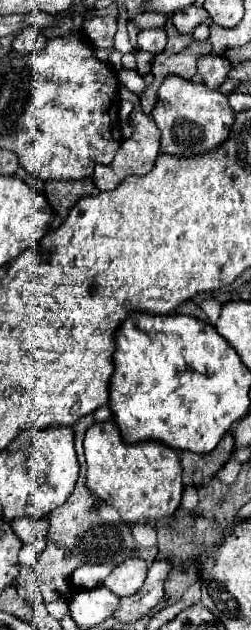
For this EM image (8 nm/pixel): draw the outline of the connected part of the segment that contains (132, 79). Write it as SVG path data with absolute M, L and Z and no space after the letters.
M119 67L119 71L117 71L117 77L119 77L119 81L131 91L131 93L135 93L135 95L141 95L143 91L145 91L145 81L143 81L143 77L139 75L139 71L137 69L127 69L127 67Z

